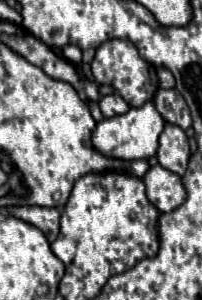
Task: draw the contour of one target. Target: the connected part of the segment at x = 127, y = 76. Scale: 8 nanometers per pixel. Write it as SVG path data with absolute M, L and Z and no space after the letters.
M109 40L105 44L101 44L97 48L97 54L93 58L93 64L91 64L91 70L93 70L93 76L99 84L109 84L113 86L129 106L137 108L149 100L153 100L155 92L157 92L157 74L155 74L155 68L143 60L139 56L139 50L135 48L133 42L129 40Z

